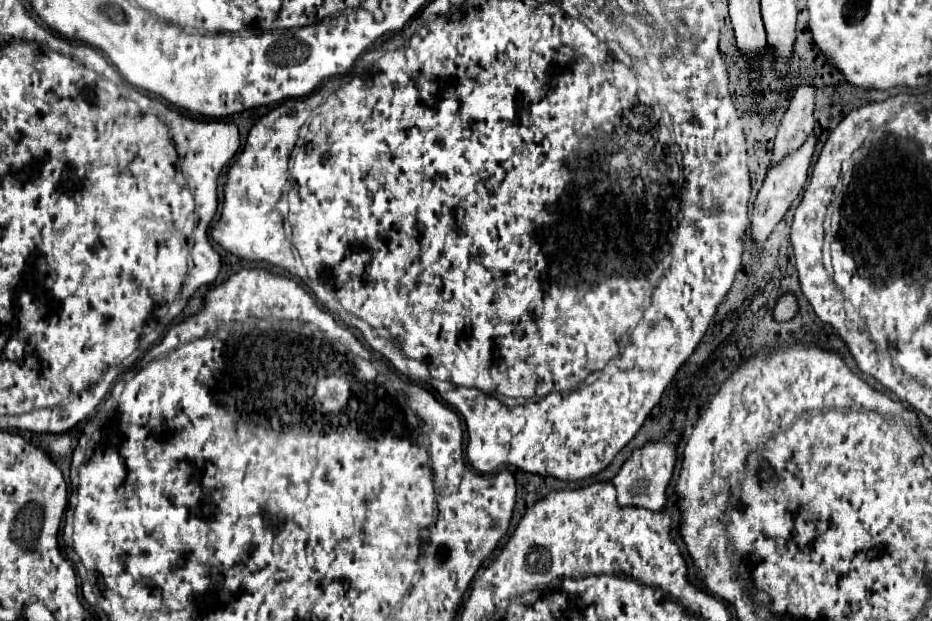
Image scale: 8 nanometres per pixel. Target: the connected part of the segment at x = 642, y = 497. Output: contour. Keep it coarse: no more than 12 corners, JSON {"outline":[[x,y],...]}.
{"outline":[[669,433],[623,463],[613,479],[621,507],[661,511],[675,469]]}

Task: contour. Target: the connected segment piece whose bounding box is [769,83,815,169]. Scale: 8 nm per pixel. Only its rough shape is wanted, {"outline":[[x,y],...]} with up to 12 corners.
{"outline":[[801,85],[775,137],[769,169],[813,131],[815,89]]}

